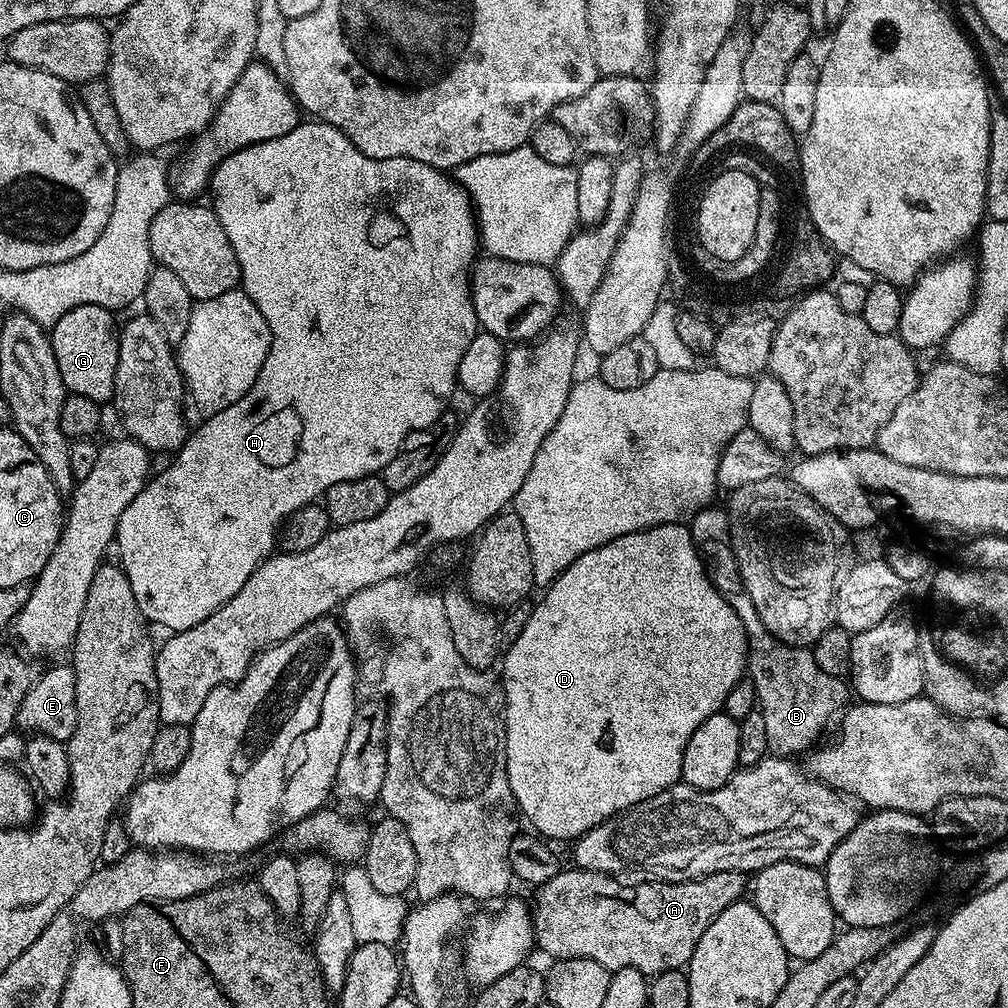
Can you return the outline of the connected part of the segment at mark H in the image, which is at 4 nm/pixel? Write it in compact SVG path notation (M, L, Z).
M307 122L297 124L294 130L290 130L290 134L282 134L273 140L263 140L261 144L251 144L237 152L229 152L217 164L216 171L212 173L211 207L216 209L216 217L218 222L222 222L222 230L226 230L226 238L230 238L230 246L234 246L234 254L238 258L238 266L240 267L242 291L250 297L254 306L258 306L262 318L266 318L266 322L270 326L272 349L266 354L266 362L262 362L262 370L258 370L258 378L254 382L254 386L250 386L250 390L246 394L242 394L242 398L238 398L238 402L234 402L234 406L226 406L226 410L211 413L205 419L208 421L197 432L195 429L184 441L180 451L171 457L172 465L169 468L162 469L160 473L157 471L144 485L144 488L138 494L138 498L134 498L134 502L130 502L130 506L126 506L126 510L122 510L122 518L116 527L115 538L118 548L120 544L119 563L123 567L126 578L130 578L130 586L134 586L134 602L138 602L138 610L142 610L145 620L152 626L161 624L162 627L168 628L169 633L181 632L190 626L198 626L198 622L210 618L210 614L214 614L214 610L218 610L223 604L230 602L230 598L234 598L234 594L238 594L238 590L242 590L242 586L246 586L246 578L250 578L250 574L254 574L256 567L263 560L267 560L269 556L273 555L272 532L279 533L288 517L295 514L299 508L319 501L324 493L330 490L330 486L334 486L338 482L350 482L358 479L361 475L374 476L383 473L384 467L404 448L404 440L411 432L431 429L434 421L443 412L449 411L448 399L451 398L452 391L455 393L458 388L456 382L458 362L462 358L466 346L470 346L470 342L475 338L478 331L474 306L472 305L469 276L470 269L478 256L478 253L476 253L476 248L478 252L478 225L476 213L472 207L472 199L465 192L464 187L453 179L447 171L434 166L426 166L426 162L414 162L414 158L382 158L381 160L370 158L358 151L334 126L323 122L308 123L312 124L307 124Z

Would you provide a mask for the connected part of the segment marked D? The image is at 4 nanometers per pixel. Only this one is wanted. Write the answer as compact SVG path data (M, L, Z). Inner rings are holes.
M684 522L659 524L653 528L643 528L641 532L622 534L622 538L614 538L582 554L573 564L566 566L566 570L560 572L553 584L543 589L541 596L544 597L540 601L535 601L530 622L526 622L522 634L518 634L514 643L507 645L502 656L506 774L510 778L510 790L516 799L519 815L524 815L537 828L533 829L541 837L552 842L572 842L585 836L603 820L624 812L638 802L654 798L654 794L680 780L682 754L686 750L686 742L690 742L690 734L694 734L694 730L698 730L706 718L721 711L726 702L726 694L730 694L730 690L734 690L734 686L745 679L748 640L744 637L744 627L738 614L734 614L724 593L710 579L702 553L692 541L692 529Z

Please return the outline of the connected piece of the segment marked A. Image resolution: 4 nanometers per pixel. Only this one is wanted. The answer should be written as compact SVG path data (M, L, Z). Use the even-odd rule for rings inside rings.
M575 866L565 867L557 876L550 878L550 882L539 885L535 889L536 901L531 901L530 904L532 909L532 935L534 937L534 944L539 951L541 948L546 955L552 956L551 958L555 958L556 960L590 958L594 962L598 962L598 966L606 966L611 973L623 968L637 968L643 976L651 978L662 974L666 970L683 969L687 965L689 958L694 954L694 946L698 946L698 938L702 938L706 926L710 926L710 922L714 918L718 918L718 914L722 914L722 910L726 910L726 906L736 903L737 900L745 895L744 880L746 880L746 876L743 872L715 872L697 880L674 882L673 884L651 878L640 882L644 884L619 884L621 881L617 877L608 876L604 872L585 872L584 869Z

